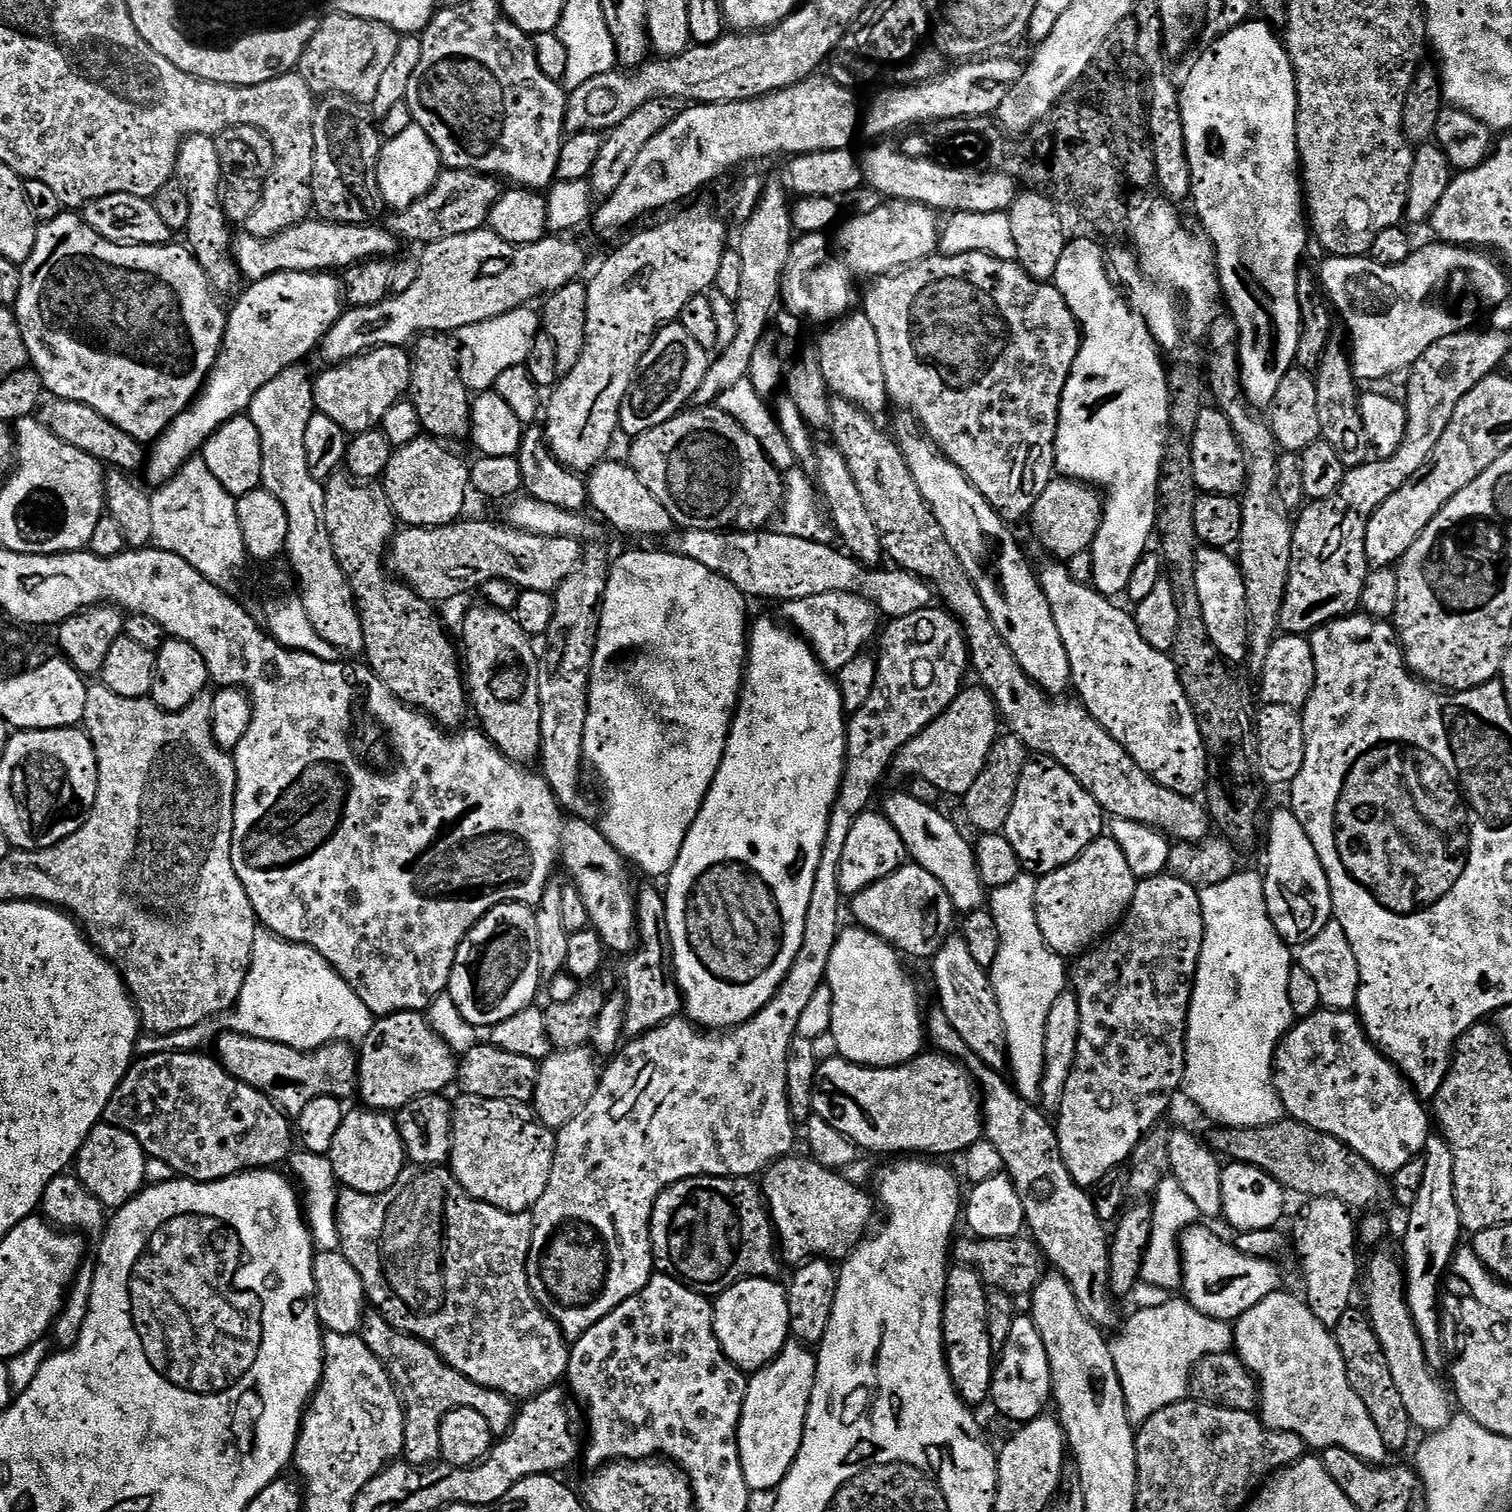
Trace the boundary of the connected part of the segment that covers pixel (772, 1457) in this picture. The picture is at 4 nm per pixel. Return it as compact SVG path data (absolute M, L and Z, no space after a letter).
M789 1342L765 1368L751 1373L736 1437L742 1474L753 1493L779 1489L798 1458L806 1414L816 1385L816 1358L817 1353L811 1347Z

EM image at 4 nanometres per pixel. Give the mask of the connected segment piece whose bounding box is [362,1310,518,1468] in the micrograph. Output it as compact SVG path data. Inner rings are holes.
M375 1310L365 1311L362 1339L390 1374L396 1393L404 1404L403 1463L410 1464L413 1468L435 1465L441 1459L442 1418L459 1408L478 1410L478 1414L482 1414L486 1422L490 1422L493 1437L503 1438L511 1432L512 1424L516 1420L517 1405L501 1392L492 1392L478 1386L473 1380L467 1380L461 1372L451 1368L426 1341L398 1331Z

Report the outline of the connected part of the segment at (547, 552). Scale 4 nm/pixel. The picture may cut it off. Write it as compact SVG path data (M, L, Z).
M461 519L455 524L447 524L441 528L401 527L392 537L391 545L386 553L387 563L391 571L409 588L414 589L423 600L452 600L471 588L479 589L491 580L505 580L515 584L521 590L538 590L549 594L555 593L556 587L563 582L580 565L582 555L581 541L569 536L543 536L530 534L507 523L491 524L488 520Z

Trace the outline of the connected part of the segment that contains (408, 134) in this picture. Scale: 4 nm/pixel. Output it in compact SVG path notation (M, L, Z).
M412 123L402 134L383 141L380 157L376 163L376 181L380 199L387 207L389 204L389 209L392 210L409 208L432 189L441 171L440 155L434 142L430 142L422 126Z

